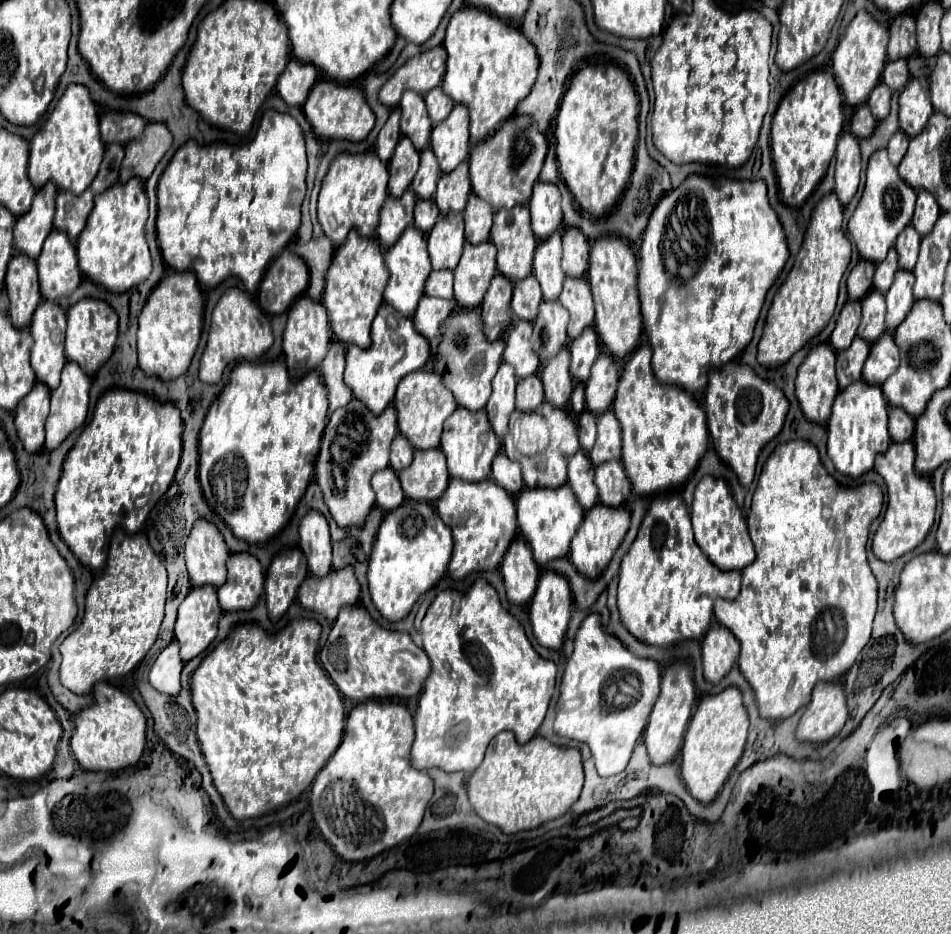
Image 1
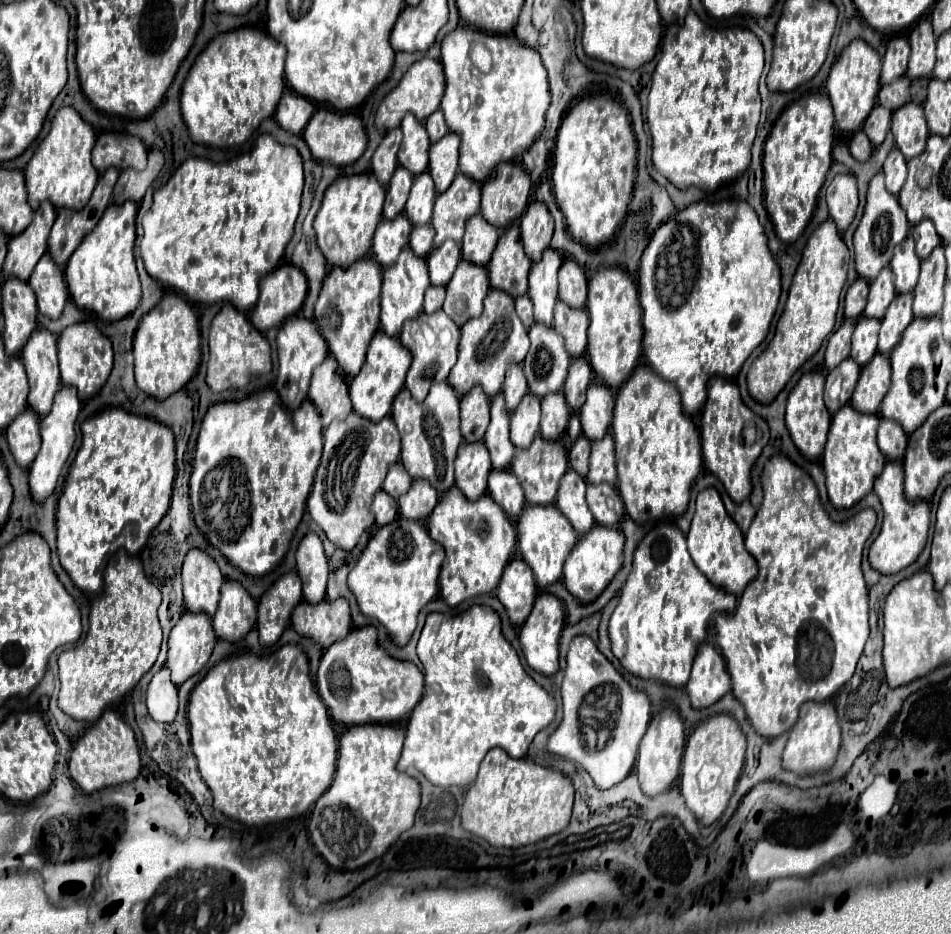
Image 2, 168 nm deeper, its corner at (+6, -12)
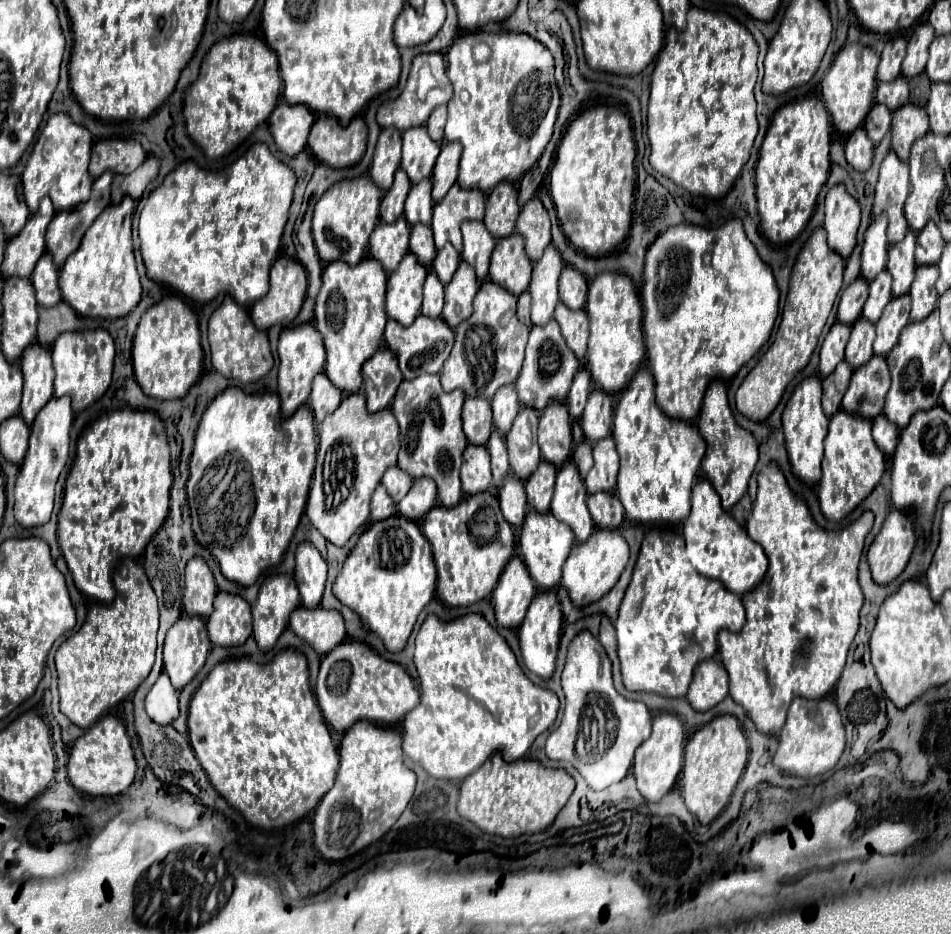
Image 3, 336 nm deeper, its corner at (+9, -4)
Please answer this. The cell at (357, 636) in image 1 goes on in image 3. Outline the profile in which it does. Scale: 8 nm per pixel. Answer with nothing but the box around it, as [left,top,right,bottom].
[315,640,419,732]

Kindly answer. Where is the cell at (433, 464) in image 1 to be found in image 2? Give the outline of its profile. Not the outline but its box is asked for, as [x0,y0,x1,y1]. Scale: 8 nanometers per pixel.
[398,480,438,520]

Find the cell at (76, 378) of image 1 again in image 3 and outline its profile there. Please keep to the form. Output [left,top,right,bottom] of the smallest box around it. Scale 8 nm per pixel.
[15,396,73,528]

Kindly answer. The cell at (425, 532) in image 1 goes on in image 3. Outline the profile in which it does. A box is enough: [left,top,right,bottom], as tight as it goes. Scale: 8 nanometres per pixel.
[333,514,437,652]

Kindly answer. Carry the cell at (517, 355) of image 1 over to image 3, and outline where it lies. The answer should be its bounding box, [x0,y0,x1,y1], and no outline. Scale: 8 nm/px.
[491,384,521,436]

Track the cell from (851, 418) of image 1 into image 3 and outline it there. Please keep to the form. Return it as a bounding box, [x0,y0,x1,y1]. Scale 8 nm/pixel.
[819,410,885,520]

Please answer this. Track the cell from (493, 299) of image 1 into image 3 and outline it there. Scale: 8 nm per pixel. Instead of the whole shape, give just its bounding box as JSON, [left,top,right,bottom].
[441,280,529,400]

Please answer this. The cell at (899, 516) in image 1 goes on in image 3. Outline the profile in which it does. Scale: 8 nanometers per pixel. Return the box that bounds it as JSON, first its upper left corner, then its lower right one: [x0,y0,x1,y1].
[867,510,917,584]

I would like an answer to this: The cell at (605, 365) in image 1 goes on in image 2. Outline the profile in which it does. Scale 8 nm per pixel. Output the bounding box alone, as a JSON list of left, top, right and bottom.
[580,384,614,440]

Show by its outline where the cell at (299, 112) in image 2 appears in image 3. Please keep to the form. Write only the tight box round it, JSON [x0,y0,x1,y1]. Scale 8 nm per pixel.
[269,102,315,156]

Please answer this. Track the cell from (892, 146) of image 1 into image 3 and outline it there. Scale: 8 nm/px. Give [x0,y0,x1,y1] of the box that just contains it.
[871,152,911,246]

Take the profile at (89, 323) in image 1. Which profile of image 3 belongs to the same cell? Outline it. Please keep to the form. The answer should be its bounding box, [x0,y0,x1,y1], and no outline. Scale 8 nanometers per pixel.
[51,330,115,412]

